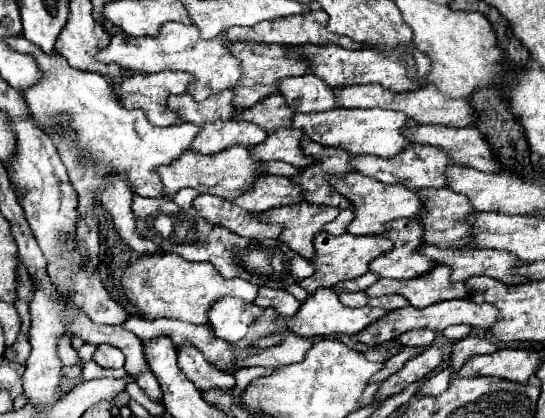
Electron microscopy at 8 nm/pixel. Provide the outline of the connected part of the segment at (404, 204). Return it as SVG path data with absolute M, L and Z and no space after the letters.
M361 172L345 174L341 182L337 182L337 190L345 194L345 198L351 198L355 204L355 218L347 226L349 234L357 236L383 236L387 232L387 224L399 218L417 218L425 212L423 202L417 198L417 192L403 186L403 184L383 184L371 176L363 176Z

